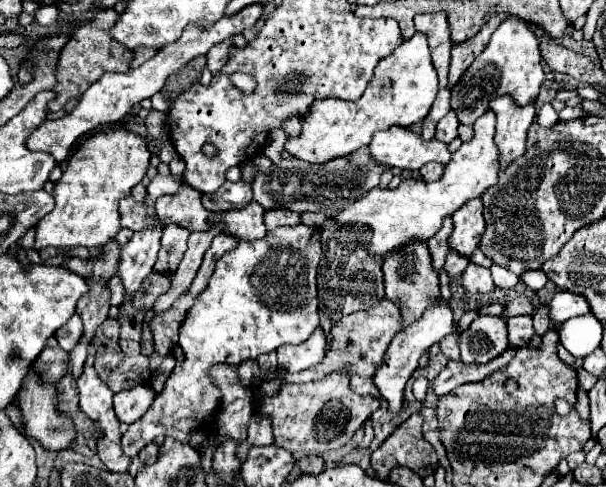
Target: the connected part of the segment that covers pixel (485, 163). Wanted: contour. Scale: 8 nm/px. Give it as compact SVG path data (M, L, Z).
M489 109L485 115L481 115L475 123L473 123L473 139L463 143L453 155L451 163L445 165L443 175L437 181L423 181L423 179L411 179L409 183L401 183L397 189L371 189L369 193L365 193L361 199L357 199L351 207L343 209L335 219L339 223L361 223L373 229L373 237L369 241L369 251L371 255L381 255L385 257L389 251L399 249L401 245L405 245L409 239L429 239L433 237L439 229L441 229L441 221L447 215L453 215L465 201L473 199L473 197L481 197L491 185L497 183L497 173L499 173L499 151L495 147L495 113Z

